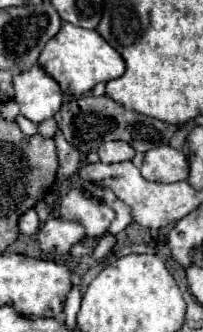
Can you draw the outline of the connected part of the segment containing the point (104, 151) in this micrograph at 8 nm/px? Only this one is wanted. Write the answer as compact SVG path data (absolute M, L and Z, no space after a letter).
M114 140L114 142L104 142L100 148L98 148L98 156L100 156L100 162L126 162L126 160L132 160L134 158L134 150L128 142L120 142L120 140Z

